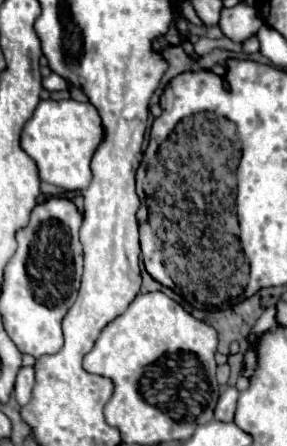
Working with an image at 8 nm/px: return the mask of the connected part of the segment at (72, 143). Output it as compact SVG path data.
M74 99L40 101L22 131L22 149L36 161L40 179L66 191L84 191L90 185L90 159L102 141L104 125L98 109Z

